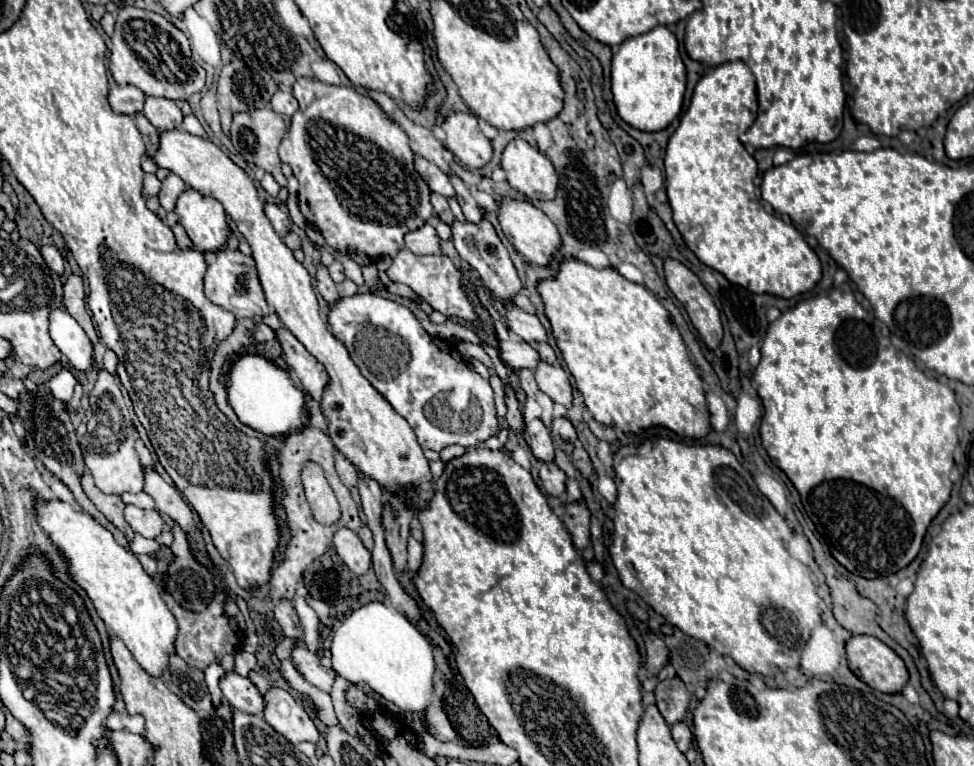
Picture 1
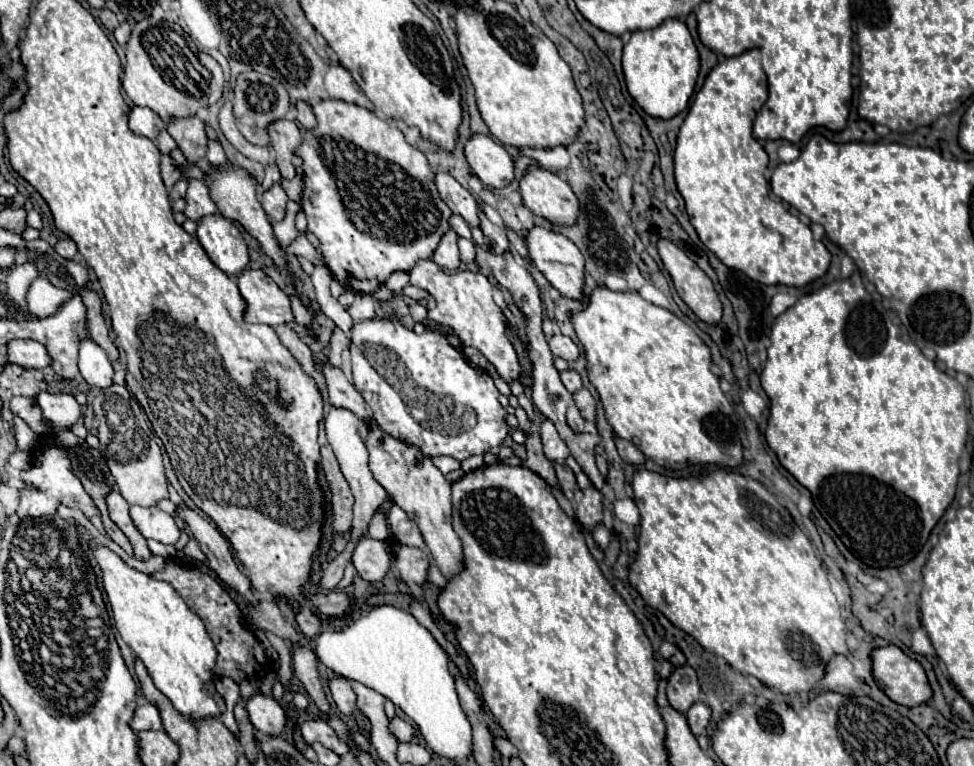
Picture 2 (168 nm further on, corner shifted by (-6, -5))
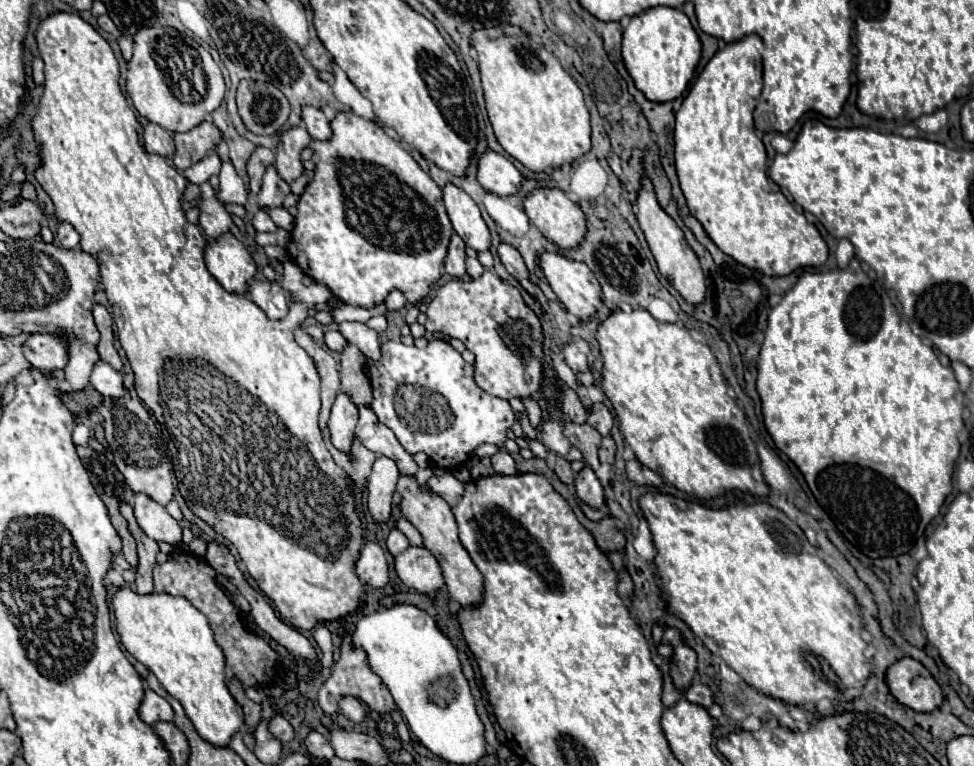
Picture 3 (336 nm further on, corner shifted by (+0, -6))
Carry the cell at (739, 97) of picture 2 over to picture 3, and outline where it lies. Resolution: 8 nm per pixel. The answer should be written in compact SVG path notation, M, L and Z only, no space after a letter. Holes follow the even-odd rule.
M755 33L751 35L745 35L737 41L731 41L727 43L721 51L717 51L711 61L705 65L705 69L701 71L701 75L697 77L697 81L693 83L693 87L689 89L687 97L683 99L679 111L677 111L677 125L675 125L675 165L677 165L677 175L679 175L679 183L681 183L681 189L685 193L685 199L687 199L687 205L689 205L689 211L693 213L693 217L705 227L707 235L713 239L713 243L727 255L731 255L735 261L739 261L741 265L745 267L751 267L751 269L759 269L763 271L765 275L789 275L793 273L795 269L799 267L819 267L827 261L827 243L825 239L821 237L819 229L809 223L805 219L803 213L799 213L795 209L795 205L779 191L773 191L773 187L769 185L769 177L767 177L767 149L763 145L763 141L757 137L755 133L755 125L753 125L753 109L757 105L757 99L761 95L761 89L763 89L763 67L761 67L761 51L763 49L763 39Z

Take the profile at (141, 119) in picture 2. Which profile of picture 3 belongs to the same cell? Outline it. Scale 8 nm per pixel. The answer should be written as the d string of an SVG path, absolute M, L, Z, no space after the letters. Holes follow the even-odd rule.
M149 123L149 125L145 125L143 135L145 135L145 149L149 153L157 153L161 157L173 157L175 143L173 143L173 137L169 131L161 129L155 123Z

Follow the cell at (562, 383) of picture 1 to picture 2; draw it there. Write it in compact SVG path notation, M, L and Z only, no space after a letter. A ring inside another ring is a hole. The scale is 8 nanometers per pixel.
M579 388L577 392L573 392L573 402L579 408L583 420L587 420L589 424L595 420L595 400L589 394L587 388Z

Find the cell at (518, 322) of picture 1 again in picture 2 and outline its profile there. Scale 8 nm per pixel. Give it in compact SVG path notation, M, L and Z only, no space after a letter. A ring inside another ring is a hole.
M553 334L553 338L549 338L549 350L553 352L553 356L559 356L569 364L579 356L579 346L563 334Z

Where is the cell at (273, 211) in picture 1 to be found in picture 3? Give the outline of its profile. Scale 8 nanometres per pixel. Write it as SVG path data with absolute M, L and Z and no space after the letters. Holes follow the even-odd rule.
M273 165L267 167L265 175L263 175L263 187L257 195L257 203L261 207L281 207L283 199L291 193L289 185L279 177L277 169Z

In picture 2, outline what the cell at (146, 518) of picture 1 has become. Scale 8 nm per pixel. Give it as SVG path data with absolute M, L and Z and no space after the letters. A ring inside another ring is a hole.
M131 506L131 520L145 538L153 538L163 544L175 544L181 534L175 524L175 518L157 510L155 506Z

